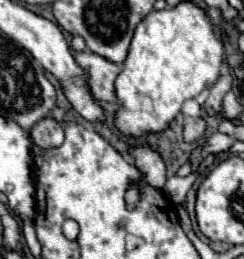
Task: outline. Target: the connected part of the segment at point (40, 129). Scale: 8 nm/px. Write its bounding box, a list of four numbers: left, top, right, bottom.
[31,119,63,149]

